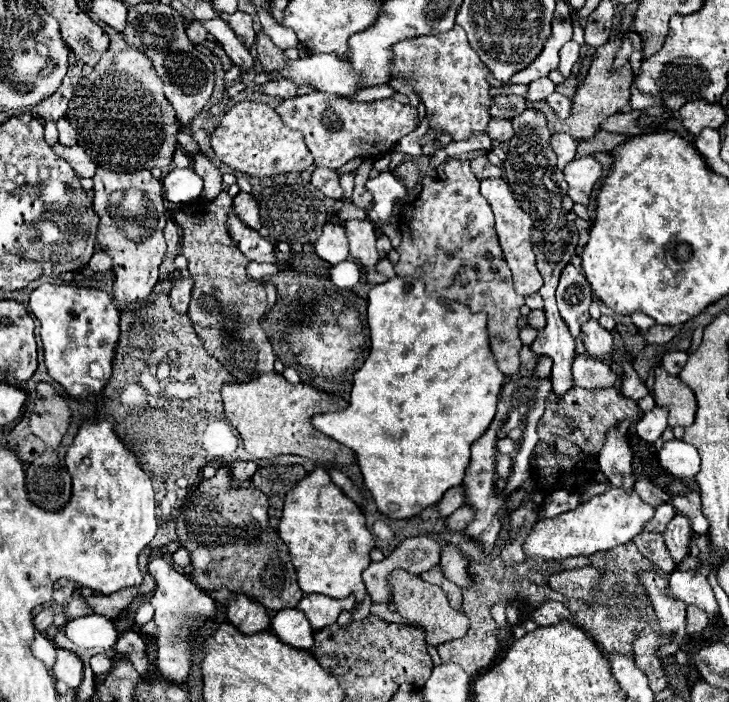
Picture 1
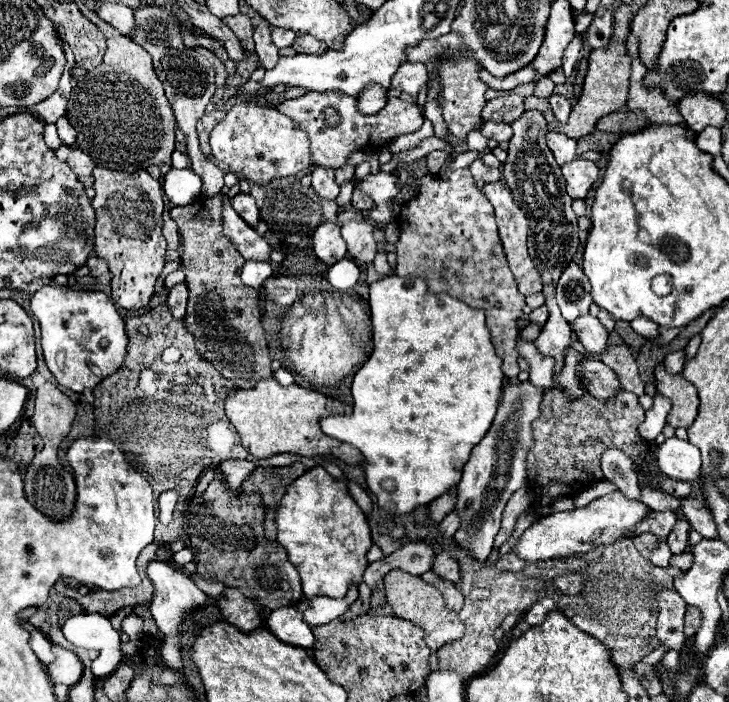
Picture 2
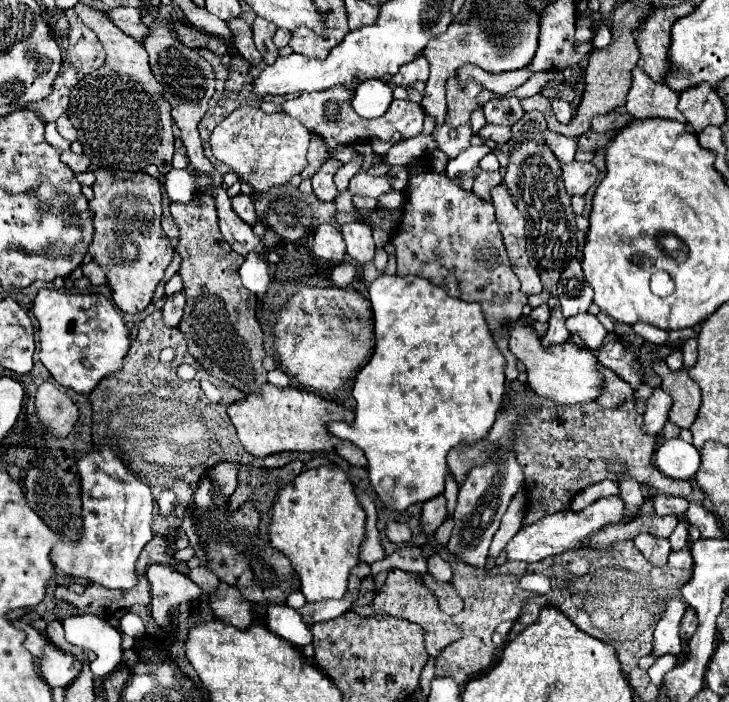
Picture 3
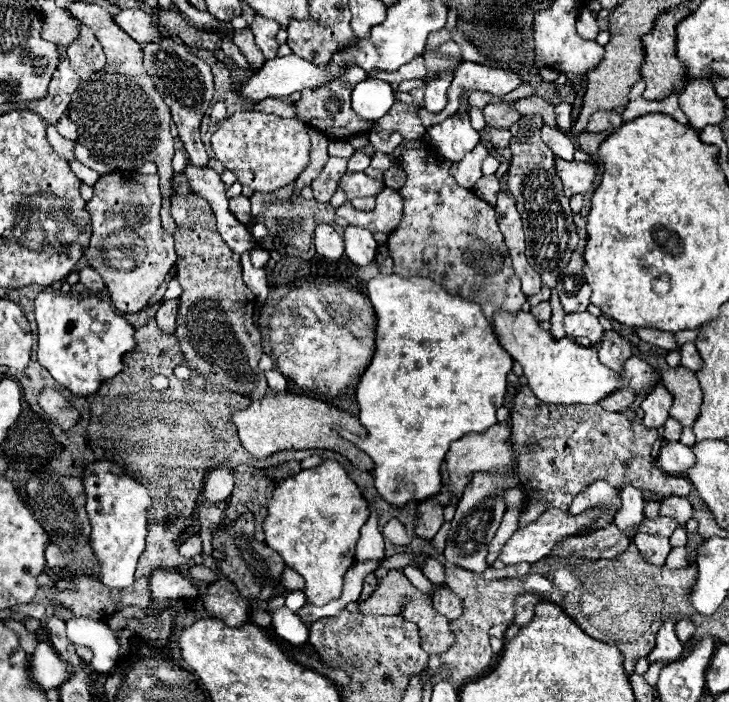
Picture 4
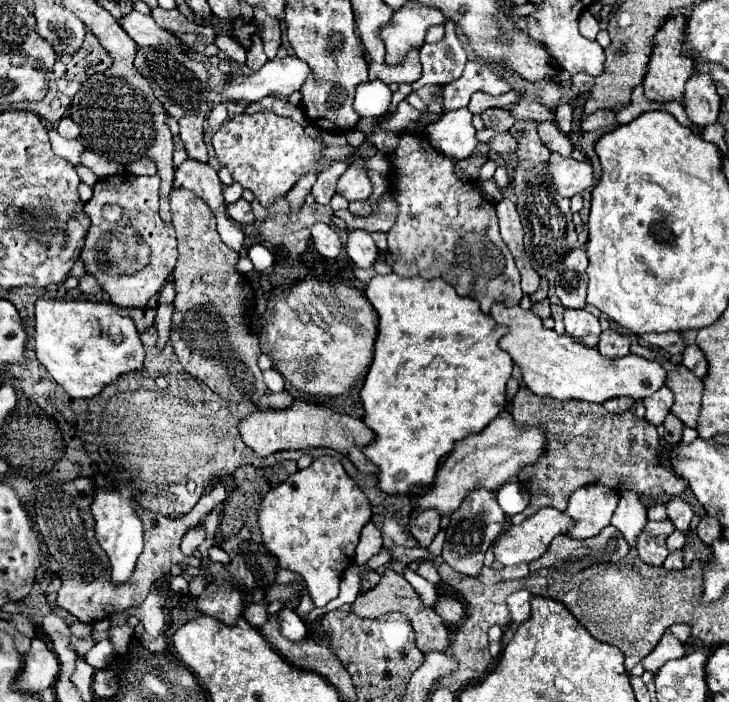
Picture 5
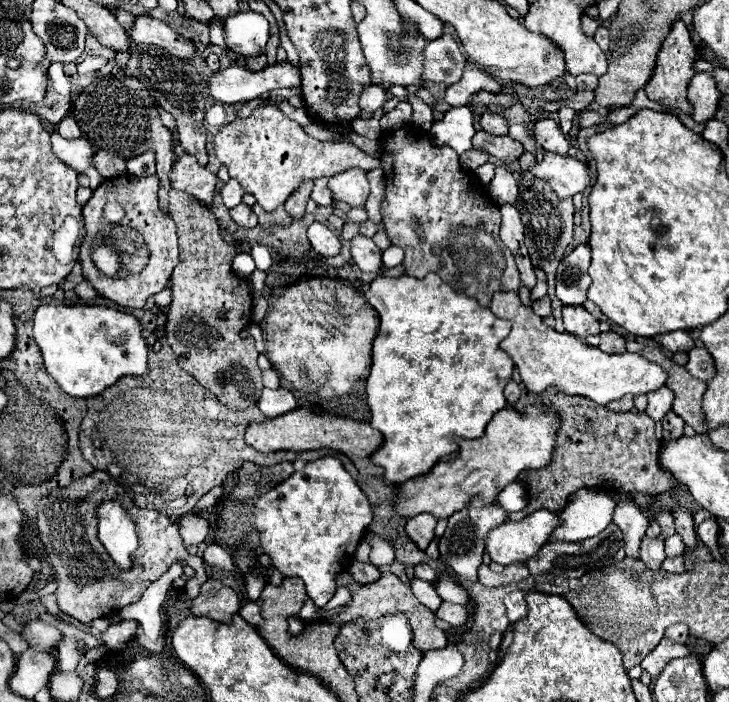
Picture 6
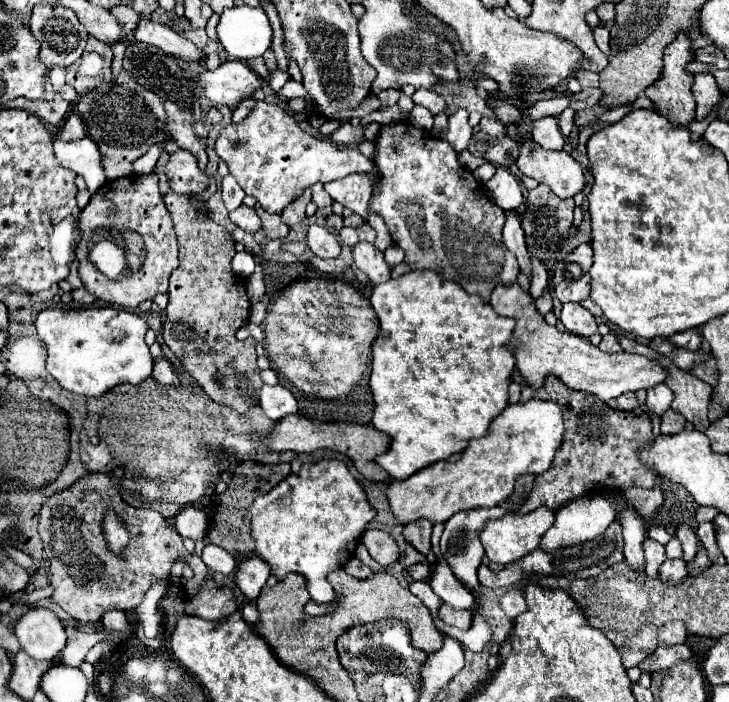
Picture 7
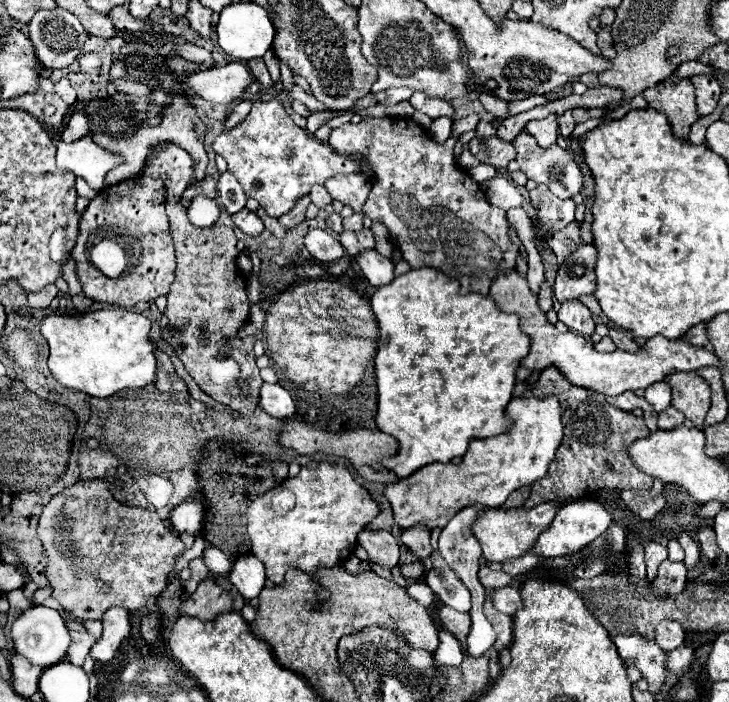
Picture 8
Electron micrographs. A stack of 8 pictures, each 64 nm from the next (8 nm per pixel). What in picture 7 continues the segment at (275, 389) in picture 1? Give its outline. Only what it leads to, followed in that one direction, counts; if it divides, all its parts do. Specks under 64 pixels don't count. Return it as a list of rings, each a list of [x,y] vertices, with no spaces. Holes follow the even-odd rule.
[[[290,414],[282,420],[276,422],[274,430],[268,434],[268,438],[264,440],[268,444],[268,448],[272,448],[274,452],[280,450],[294,450],[294,452],[314,452],[320,448],[326,450],[334,450],[334,452],[342,452],[344,456],[348,456],[354,466],[358,468],[358,472],[366,478],[366,480],[374,480],[374,482],[386,482],[390,480],[388,472],[382,470],[374,460],[376,456],[382,456],[384,452],[388,452],[390,448],[390,436],[384,432],[378,432],[374,428],[364,428],[364,426],[354,426],[354,424],[324,424],[324,422],[310,422],[308,418],[300,416],[300,414]]]

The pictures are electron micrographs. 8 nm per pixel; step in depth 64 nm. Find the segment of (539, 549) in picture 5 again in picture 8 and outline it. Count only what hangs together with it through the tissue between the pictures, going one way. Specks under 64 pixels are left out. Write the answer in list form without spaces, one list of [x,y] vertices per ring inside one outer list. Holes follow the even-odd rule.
[[[552,500],[546,504],[540,504],[536,508],[502,508],[502,506],[488,506],[484,512],[480,512],[480,516],[476,518],[476,522],[472,524],[472,532],[476,536],[476,540],[482,546],[482,556],[490,562],[506,562],[510,558],[518,558],[522,554],[526,554],[532,544],[536,542],[536,536],[540,536],[540,532],[544,532],[544,528],[548,528],[548,524],[552,524],[556,512],[568,504],[566,500]]]

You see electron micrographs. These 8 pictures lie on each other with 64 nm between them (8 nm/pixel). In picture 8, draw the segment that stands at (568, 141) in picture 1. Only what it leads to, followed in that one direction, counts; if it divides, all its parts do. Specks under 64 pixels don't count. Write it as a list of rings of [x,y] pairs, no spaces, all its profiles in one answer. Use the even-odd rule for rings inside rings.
[[[550,114],[548,118],[542,118],[542,120],[530,120],[526,124],[526,130],[538,140],[538,144],[546,144],[548,148],[556,144],[556,138],[558,138],[558,116]]]

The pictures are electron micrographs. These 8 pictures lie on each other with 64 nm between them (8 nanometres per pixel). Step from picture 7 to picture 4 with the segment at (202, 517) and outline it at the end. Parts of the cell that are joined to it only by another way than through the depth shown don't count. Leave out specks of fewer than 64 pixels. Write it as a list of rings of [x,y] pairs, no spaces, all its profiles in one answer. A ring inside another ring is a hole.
[[[198,534],[188,536],[188,538],[180,544],[180,554],[182,554],[184,558],[194,558],[196,554],[200,554],[200,550],[202,550],[202,540],[200,540]]]

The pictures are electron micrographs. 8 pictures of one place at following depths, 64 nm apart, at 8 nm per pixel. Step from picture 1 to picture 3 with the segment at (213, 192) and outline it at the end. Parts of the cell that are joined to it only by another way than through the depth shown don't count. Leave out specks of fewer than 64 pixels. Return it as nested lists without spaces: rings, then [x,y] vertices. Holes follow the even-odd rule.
[[[146,12],[144,14],[144,22],[150,28],[150,36],[146,36],[142,40],[142,46],[148,52],[148,62],[150,62],[150,70],[156,76],[156,80],[162,84],[164,88],[164,100],[170,102],[172,106],[172,118],[176,122],[176,126],[182,132],[182,142],[186,148],[186,156],[190,158],[190,164],[194,170],[198,172],[208,172],[214,178],[214,184],[222,184],[222,174],[218,170],[212,168],[210,160],[204,156],[202,150],[202,140],[198,134],[198,122],[202,120],[202,116],[208,110],[208,102],[214,94],[214,72],[212,66],[196,52],[186,48],[182,42],[176,40],[176,34],[172,30],[172,22],[156,12]]]

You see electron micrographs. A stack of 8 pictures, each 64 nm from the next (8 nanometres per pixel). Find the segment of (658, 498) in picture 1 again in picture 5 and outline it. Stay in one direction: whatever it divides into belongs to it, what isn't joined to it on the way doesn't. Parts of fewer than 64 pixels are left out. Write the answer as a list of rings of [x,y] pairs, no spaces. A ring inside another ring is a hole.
[[[674,498],[672,502],[668,502],[666,510],[668,510],[668,518],[670,518],[672,524],[676,526],[676,530],[680,530],[680,532],[684,532],[684,534],[688,536],[688,534],[690,534],[690,520],[692,520],[692,516],[694,516],[692,508],[690,508],[686,502]]]

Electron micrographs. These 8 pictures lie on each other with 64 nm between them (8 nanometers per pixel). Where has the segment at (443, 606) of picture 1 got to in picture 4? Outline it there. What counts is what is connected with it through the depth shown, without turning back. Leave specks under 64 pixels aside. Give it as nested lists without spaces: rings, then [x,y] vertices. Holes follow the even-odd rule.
[[[388,570],[388,576],[380,580],[378,588],[370,594],[370,598],[364,602],[358,602],[358,610],[362,614],[370,614],[370,616],[398,614],[398,616],[404,616],[406,620],[414,622],[418,626],[418,632],[420,632],[422,650],[426,650],[428,654],[442,654],[454,644],[454,636],[450,632],[448,618],[438,614],[432,608],[432,600],[426,594],[422,594],[418,588],[414,588],[400,570]]]

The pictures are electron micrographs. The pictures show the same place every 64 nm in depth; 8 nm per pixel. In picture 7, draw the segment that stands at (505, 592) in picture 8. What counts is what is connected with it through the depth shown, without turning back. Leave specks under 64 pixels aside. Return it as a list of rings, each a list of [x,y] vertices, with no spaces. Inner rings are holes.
[[[508,590],[502,598],[500,598],[500,606],[506,612],[508,618],[516,618],[518,614],[522,614],[526,610],[526,602],[520,590]]]

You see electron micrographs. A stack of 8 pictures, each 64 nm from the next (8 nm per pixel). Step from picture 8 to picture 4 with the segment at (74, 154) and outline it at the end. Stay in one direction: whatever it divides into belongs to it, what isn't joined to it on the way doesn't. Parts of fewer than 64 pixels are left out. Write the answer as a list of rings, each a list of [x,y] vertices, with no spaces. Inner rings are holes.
[[[48,124],[46,132],[48,132],[48,142],[50,142],[50,146],[52,146],[62,158],[66,158],[68,162],[72,162],[72,160],[74,160],[74,146],[76,146],[76,142],[62,138],[52,124]]]

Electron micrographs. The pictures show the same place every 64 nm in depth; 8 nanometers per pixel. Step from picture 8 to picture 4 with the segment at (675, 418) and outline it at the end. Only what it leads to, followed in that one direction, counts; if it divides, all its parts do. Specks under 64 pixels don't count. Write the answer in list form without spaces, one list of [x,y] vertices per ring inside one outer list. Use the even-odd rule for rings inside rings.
[[[668,418],[666,424],[664,424],[664,438],[666,438],[666,442],[678,442],[680,434],[682,434],[682,428],[684,426],[678,420]]]

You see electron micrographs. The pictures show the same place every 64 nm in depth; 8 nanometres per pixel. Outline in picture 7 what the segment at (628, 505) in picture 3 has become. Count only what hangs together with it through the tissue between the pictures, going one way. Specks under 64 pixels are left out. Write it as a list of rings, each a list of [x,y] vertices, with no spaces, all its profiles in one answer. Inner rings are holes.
[[[624,510],[618,518],[622,524],[624,532],[624,558],[632,566],[632,570],[644,570],[644,552],[642,552],[642,542],[644,542],[644,522],[634,510]]]

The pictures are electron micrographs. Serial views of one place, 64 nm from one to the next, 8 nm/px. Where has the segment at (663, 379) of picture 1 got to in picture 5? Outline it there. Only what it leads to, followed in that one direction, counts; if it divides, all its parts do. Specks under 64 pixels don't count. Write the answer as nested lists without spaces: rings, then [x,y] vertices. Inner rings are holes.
[[[632,344],[630,352],[638,356],[644,356],[648,360],[656,360],[662,364],[666,370],[666,386],[674,392],[674,404],[672,404],[672,414],[676,414],[684,426],[688,428],[698,428],[698,414],[700,414],[700,400],[702,400],[702,390],[704,384],[700,378],[696,378],[688,368],[682,364],[670,364],[660,354],[654,354],[652,350],[644,348],[639,344]]]

